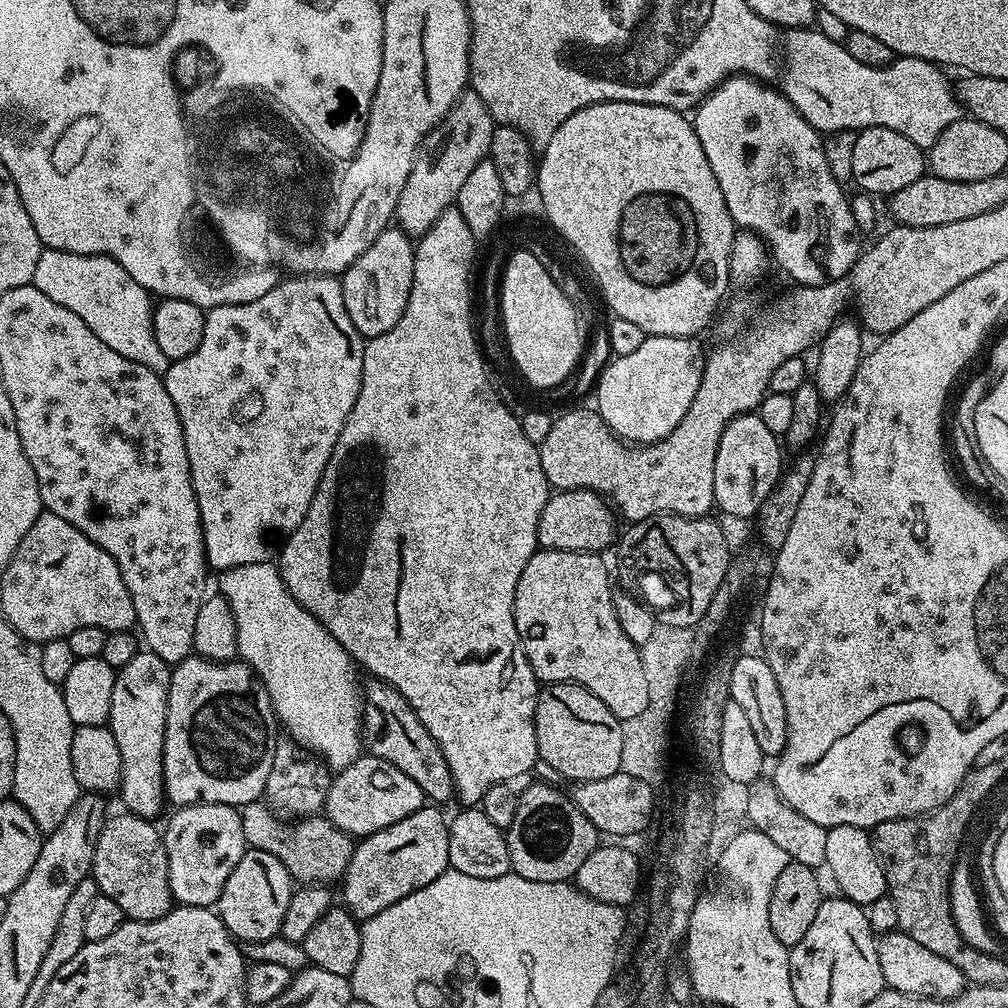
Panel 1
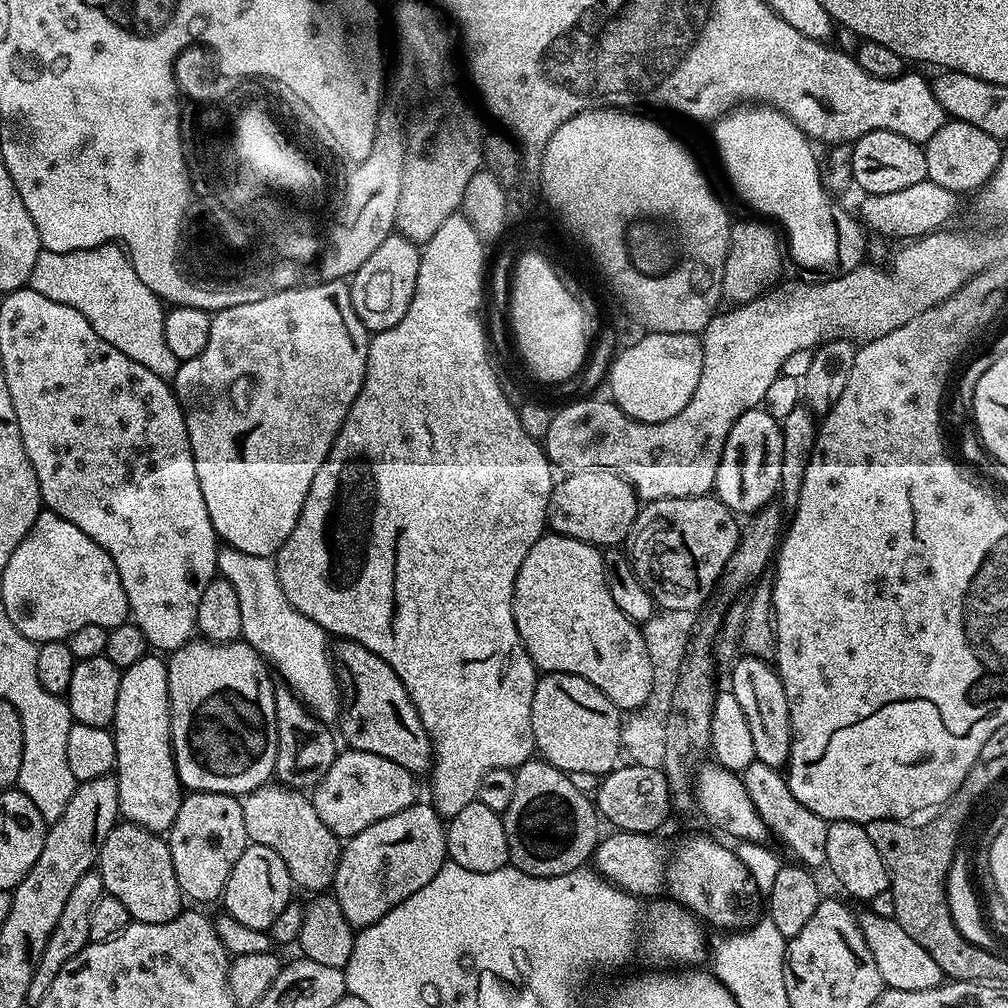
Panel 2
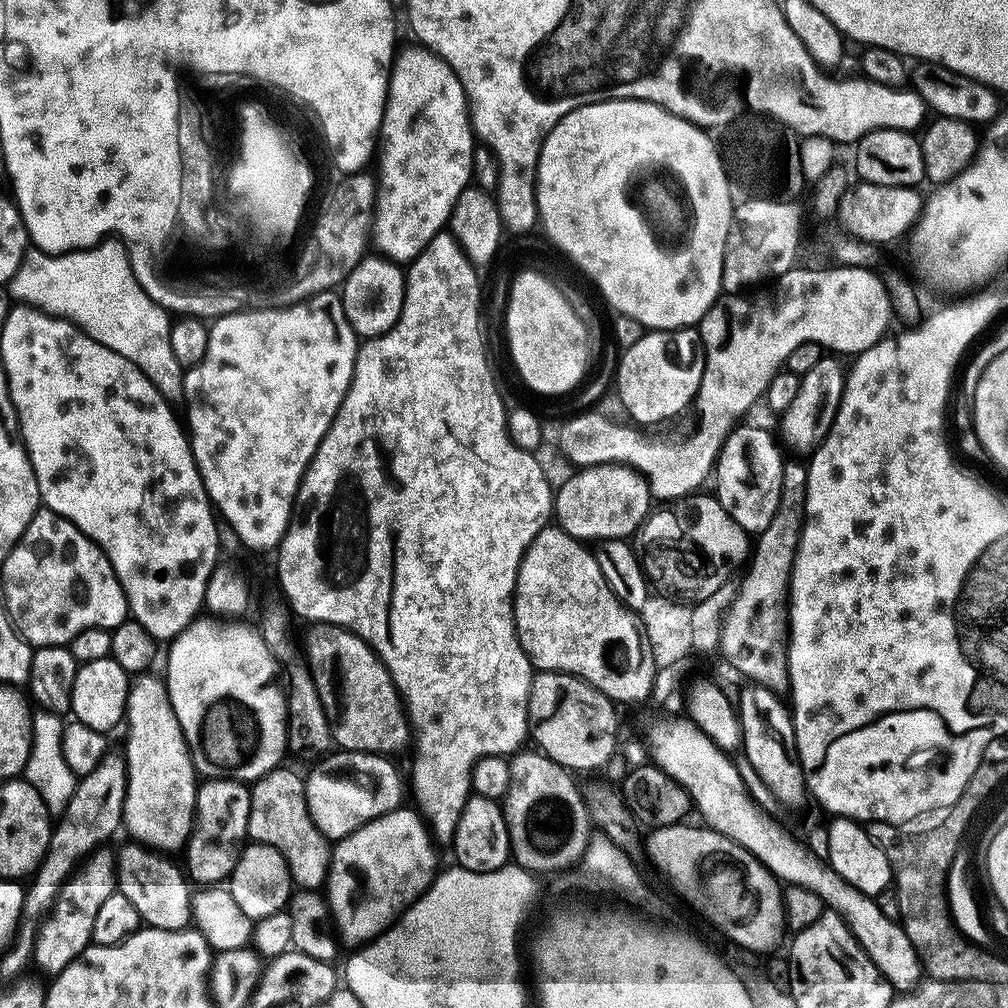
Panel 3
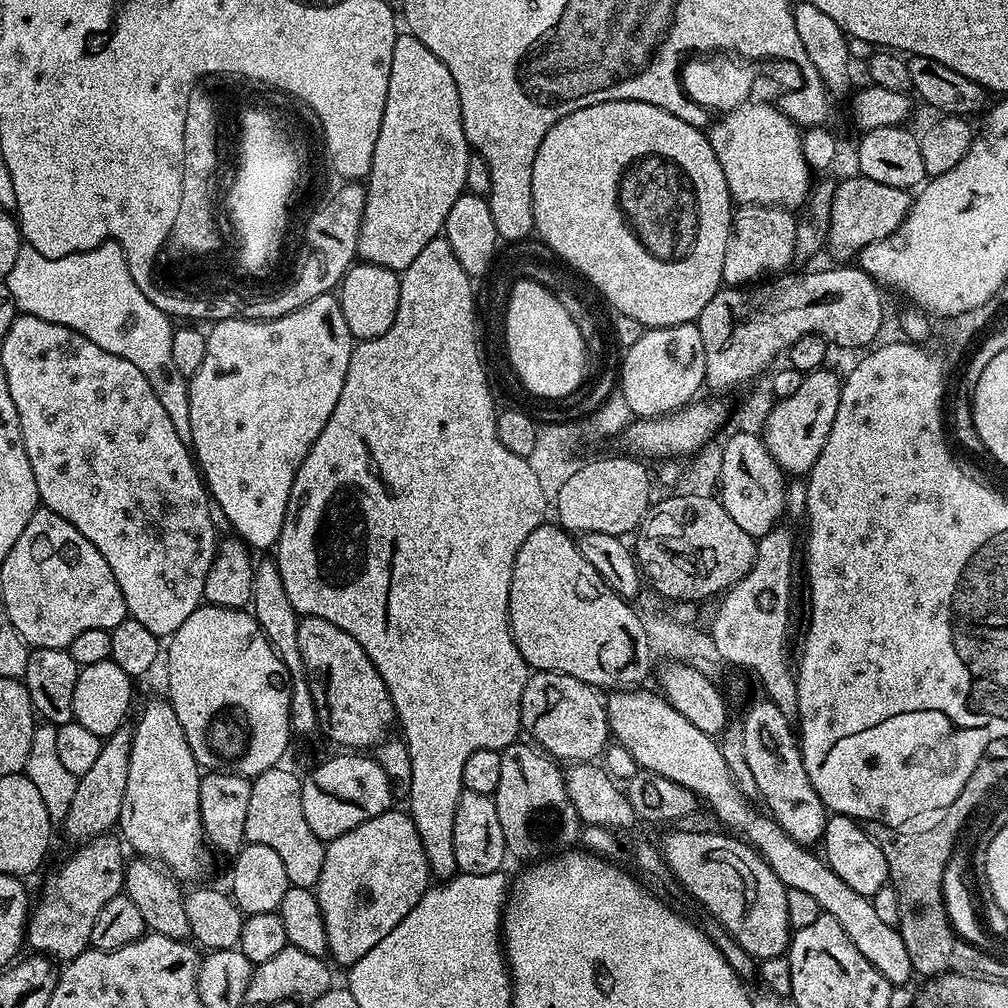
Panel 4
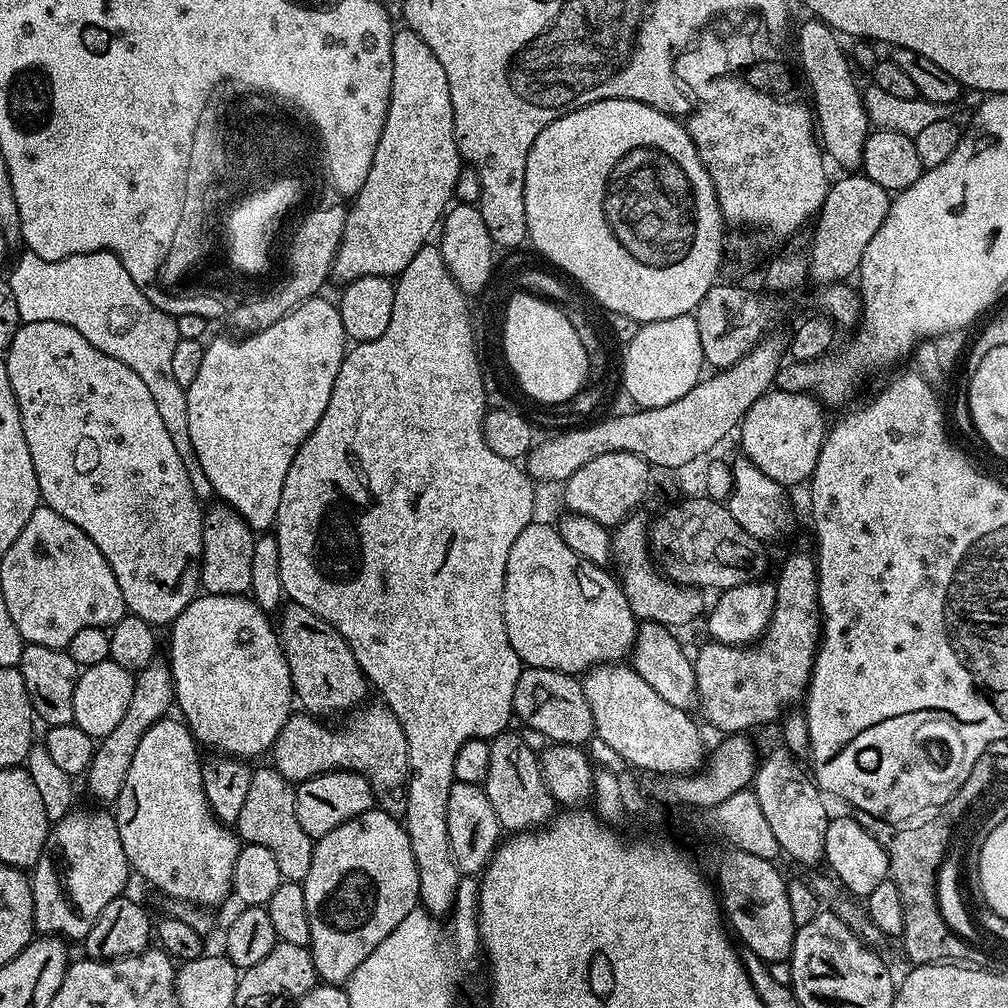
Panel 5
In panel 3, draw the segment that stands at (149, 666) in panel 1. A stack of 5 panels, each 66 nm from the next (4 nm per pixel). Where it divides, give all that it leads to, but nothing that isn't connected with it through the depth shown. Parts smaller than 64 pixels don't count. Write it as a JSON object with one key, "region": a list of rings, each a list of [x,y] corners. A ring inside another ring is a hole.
{"region":[[[137,675],[128,685],[128,745],[122,749],[128,766],[128,789],[122,824],[133,841],[172,854],[187,841],[192,829],[198,774],[168,697],[168,685],[152,675]]]}

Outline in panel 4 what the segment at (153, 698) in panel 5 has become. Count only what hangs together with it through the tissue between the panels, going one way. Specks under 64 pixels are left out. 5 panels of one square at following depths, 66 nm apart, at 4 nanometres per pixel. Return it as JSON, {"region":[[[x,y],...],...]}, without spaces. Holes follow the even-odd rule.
{"region":[[[125,726],[107,737],[91,769],[77,779],[74,802],[70,802],[70,810],[62,822],[65,834],[75,842],[87,842],[95,836],[111,833],[119,825],[122,802],[126,798],[132,734],[133,729]]]}

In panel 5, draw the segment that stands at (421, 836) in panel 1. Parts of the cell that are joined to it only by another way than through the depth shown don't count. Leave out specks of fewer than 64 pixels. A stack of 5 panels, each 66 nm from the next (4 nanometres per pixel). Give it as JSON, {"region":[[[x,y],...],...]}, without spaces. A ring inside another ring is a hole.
{"region":[[[364,812],[315,841],[310,874],[302,881],[310,918],[310,951],[319,979],[347,985],[374,946],[420,904],[420,878],[407,827],[391,812]]]}

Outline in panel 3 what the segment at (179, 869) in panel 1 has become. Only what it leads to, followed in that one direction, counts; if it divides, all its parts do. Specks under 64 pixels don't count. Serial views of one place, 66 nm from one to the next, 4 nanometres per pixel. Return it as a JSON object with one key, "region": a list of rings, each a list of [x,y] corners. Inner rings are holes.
{"region":[[[205,779],[197,787],[192,829],[188,833],[182,859],[186,875],[193,885],[216,886],[231,877],[240,851],[248,840],[251,793],[247,783],[236,780]]]}

